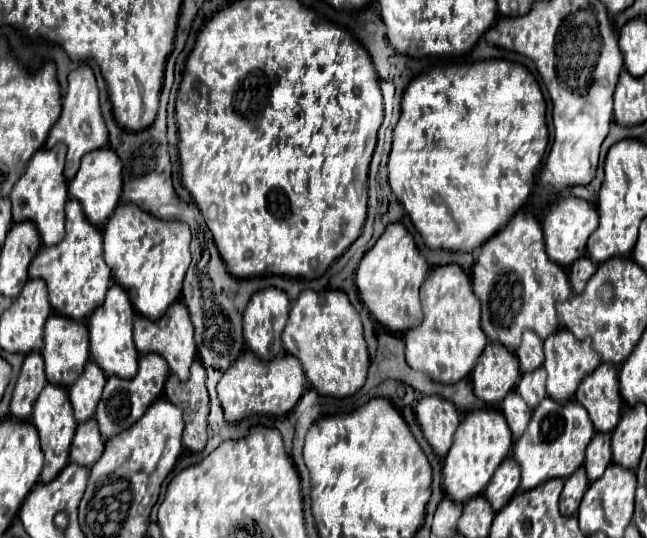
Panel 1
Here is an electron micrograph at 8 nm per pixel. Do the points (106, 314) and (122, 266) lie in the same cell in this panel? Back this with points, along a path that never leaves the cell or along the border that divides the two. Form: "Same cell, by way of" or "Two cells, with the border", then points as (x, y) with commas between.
Two cells, with the border (113, 282), (117, 282), (121, 287), (124, 287), (126, 289), (126, 292), (129, 294), (129, 299), (132, 300), (133, 307), (136, 309), (137, 313)

